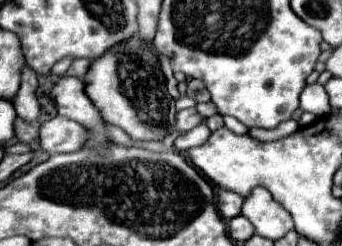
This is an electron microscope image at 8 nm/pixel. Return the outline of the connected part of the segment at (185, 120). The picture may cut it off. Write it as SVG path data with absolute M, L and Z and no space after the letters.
M196 108L180 110L180 112L176 114L176 130L178 130L178 132L188 132L190 128L198 126L198 122L202 122L202 116L196 112Z

